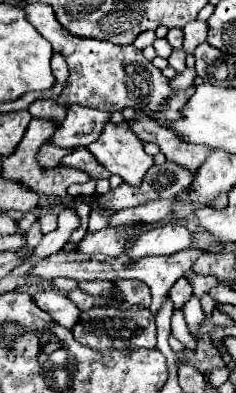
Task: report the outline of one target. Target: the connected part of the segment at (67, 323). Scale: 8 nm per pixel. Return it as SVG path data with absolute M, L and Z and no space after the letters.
M41 290L41 292L33 294L33 302L65 328L73 328L75 322L79 320L81 310L63 292Z

